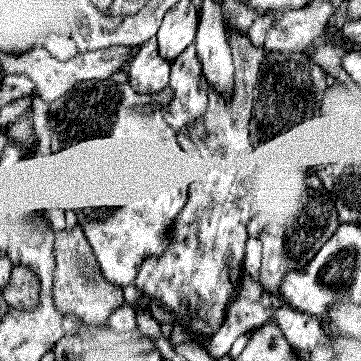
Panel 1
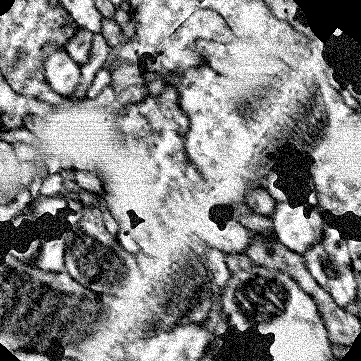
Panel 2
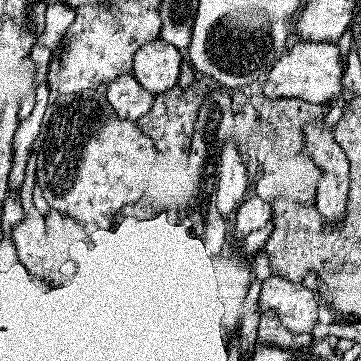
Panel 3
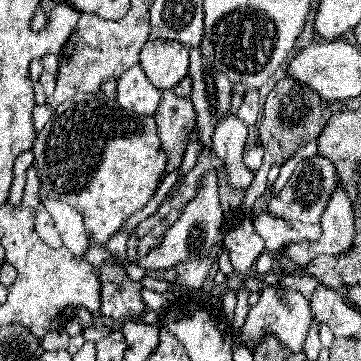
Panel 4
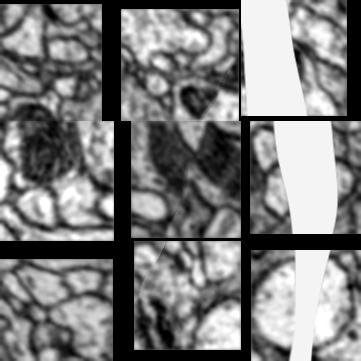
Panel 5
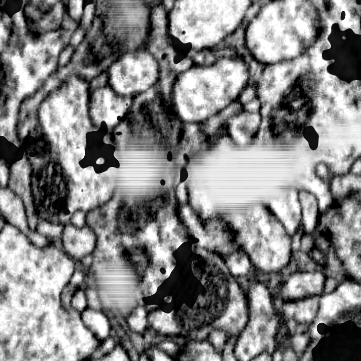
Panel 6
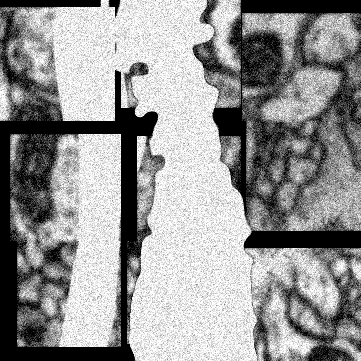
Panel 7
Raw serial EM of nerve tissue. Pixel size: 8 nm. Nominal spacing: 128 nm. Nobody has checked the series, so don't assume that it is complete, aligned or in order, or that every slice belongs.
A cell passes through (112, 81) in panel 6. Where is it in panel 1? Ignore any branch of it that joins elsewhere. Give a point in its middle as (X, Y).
(177, 30)

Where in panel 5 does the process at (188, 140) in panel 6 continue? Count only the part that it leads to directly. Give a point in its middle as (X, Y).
(192, 224)

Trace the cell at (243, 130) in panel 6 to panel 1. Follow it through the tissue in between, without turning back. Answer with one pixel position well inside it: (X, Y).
(307, 215)

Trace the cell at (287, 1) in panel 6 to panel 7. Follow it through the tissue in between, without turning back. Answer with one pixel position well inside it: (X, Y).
(337, 34)

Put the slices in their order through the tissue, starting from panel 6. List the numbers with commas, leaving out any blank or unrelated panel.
6, 5, 7, 3, 4, 2, 1

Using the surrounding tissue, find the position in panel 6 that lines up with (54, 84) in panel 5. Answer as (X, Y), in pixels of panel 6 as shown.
(138, 321)

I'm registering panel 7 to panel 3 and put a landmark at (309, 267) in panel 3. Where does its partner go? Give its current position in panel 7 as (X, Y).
(342, 271)

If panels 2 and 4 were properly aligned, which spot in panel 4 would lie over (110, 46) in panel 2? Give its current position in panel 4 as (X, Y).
(96, 326)

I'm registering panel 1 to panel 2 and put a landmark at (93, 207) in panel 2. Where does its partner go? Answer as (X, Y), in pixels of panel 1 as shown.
(267, 248)

